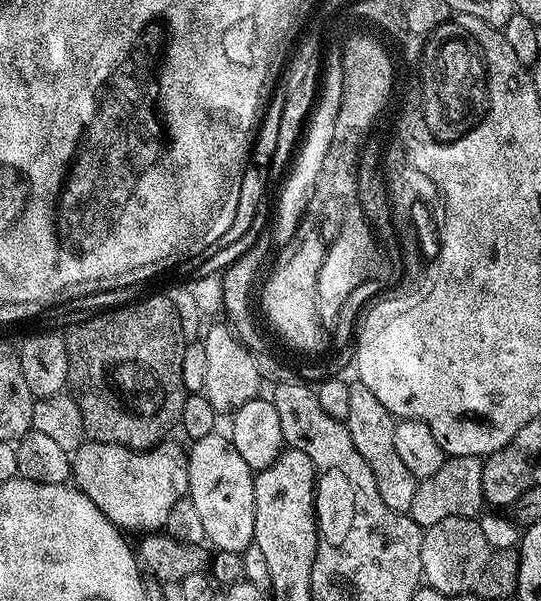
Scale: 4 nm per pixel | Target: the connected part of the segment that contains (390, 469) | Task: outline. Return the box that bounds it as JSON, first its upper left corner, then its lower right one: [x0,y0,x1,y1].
[344,381,419,515]

